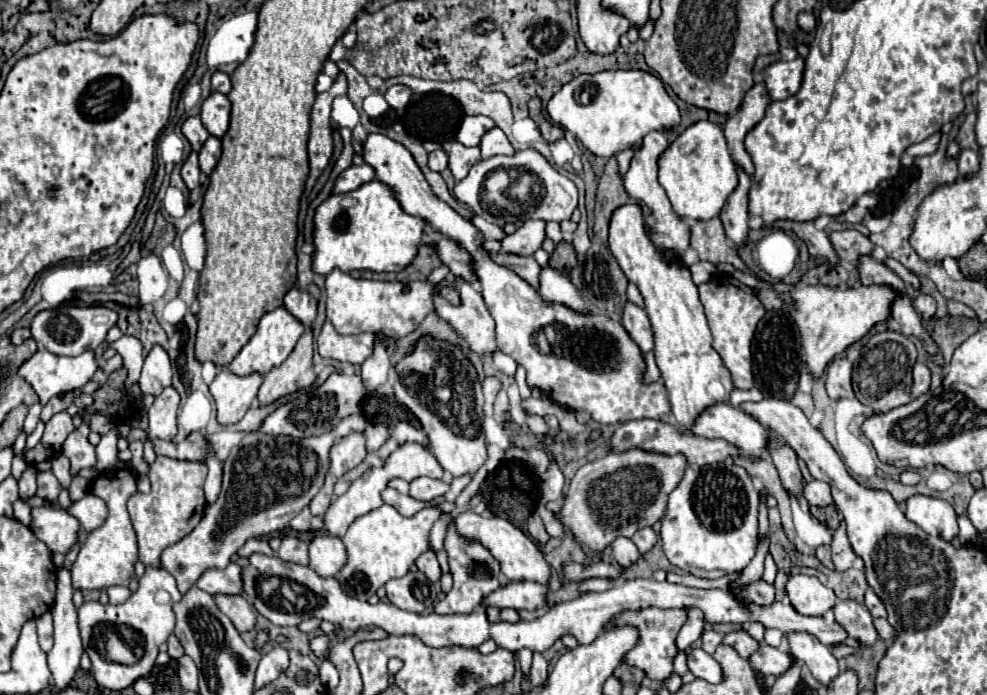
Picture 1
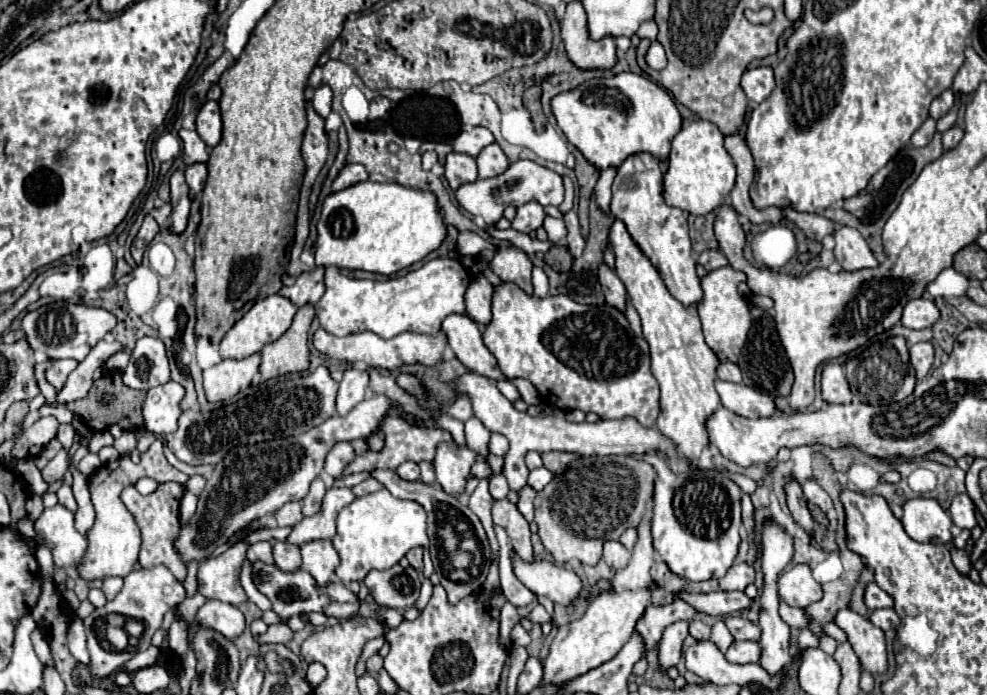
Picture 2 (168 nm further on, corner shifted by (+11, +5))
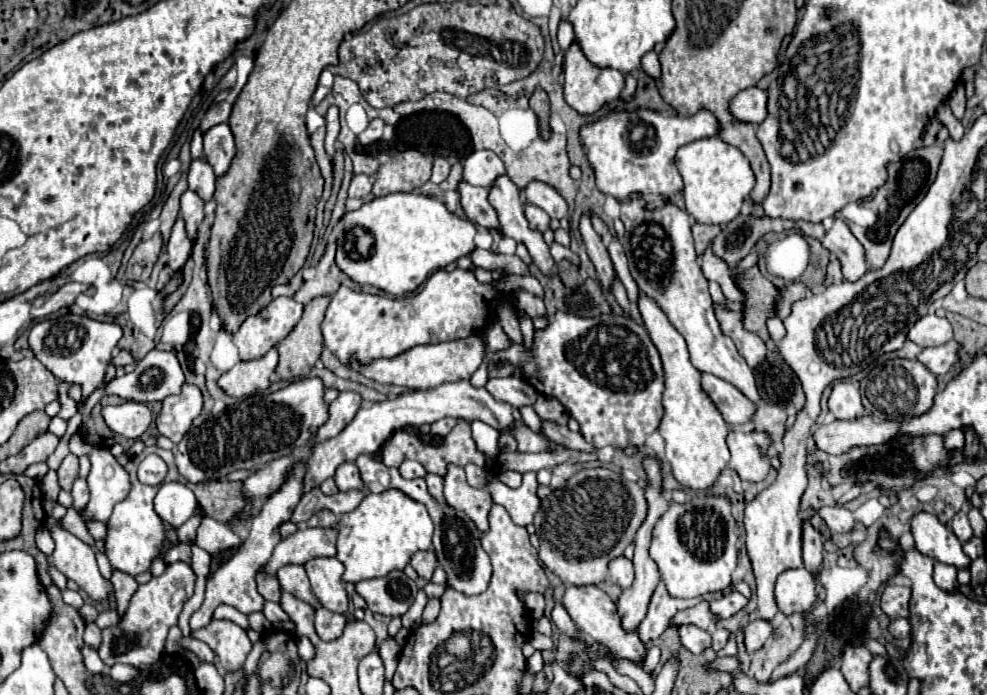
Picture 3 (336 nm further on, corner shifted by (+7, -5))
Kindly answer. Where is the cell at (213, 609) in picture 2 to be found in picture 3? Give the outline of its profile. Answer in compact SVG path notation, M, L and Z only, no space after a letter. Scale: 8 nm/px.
M212 620L208 626L194 630L194 638L206 642L216 654L216 662L226 672L238 672L244 666L252 642L246 636L246 630L228 620Z

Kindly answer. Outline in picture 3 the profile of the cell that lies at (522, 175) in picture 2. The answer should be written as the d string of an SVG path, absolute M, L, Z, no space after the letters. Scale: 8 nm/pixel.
M530 182L522 194L528 204L540 206L544 212L548 212L550 218L562 220L568 212L566 200L558 194L558 190L554 190L552 186L548 186L544 182Z

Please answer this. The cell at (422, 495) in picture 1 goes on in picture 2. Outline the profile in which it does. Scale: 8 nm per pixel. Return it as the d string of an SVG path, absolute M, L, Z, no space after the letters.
M404 462L404 464L400 464L400 466L396 468L396 472L398 472L400 478L406 478L408 482L420 480L420 468L418 468L416 462Z

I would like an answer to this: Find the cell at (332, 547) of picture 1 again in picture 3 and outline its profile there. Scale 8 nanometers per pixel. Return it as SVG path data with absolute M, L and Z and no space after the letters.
M314 558L304 568L308 572L312 592L316 594L320 604L330 612L346 614L348 594L342 582L342 562L338 558Z

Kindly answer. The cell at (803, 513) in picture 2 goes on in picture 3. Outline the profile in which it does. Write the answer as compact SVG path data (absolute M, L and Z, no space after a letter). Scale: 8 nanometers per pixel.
M804 522L804 534L802 534L802 550L804 550L804 568L816 578L820 566L822 566L822 536L816 532L810 522Z

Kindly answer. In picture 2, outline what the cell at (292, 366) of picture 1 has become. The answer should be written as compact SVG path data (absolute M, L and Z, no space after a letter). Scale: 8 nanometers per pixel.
M314 306L296 312L292 326L276 342L262 348L262 382L288 374L290 370L308 370L308 330L314 318Z

